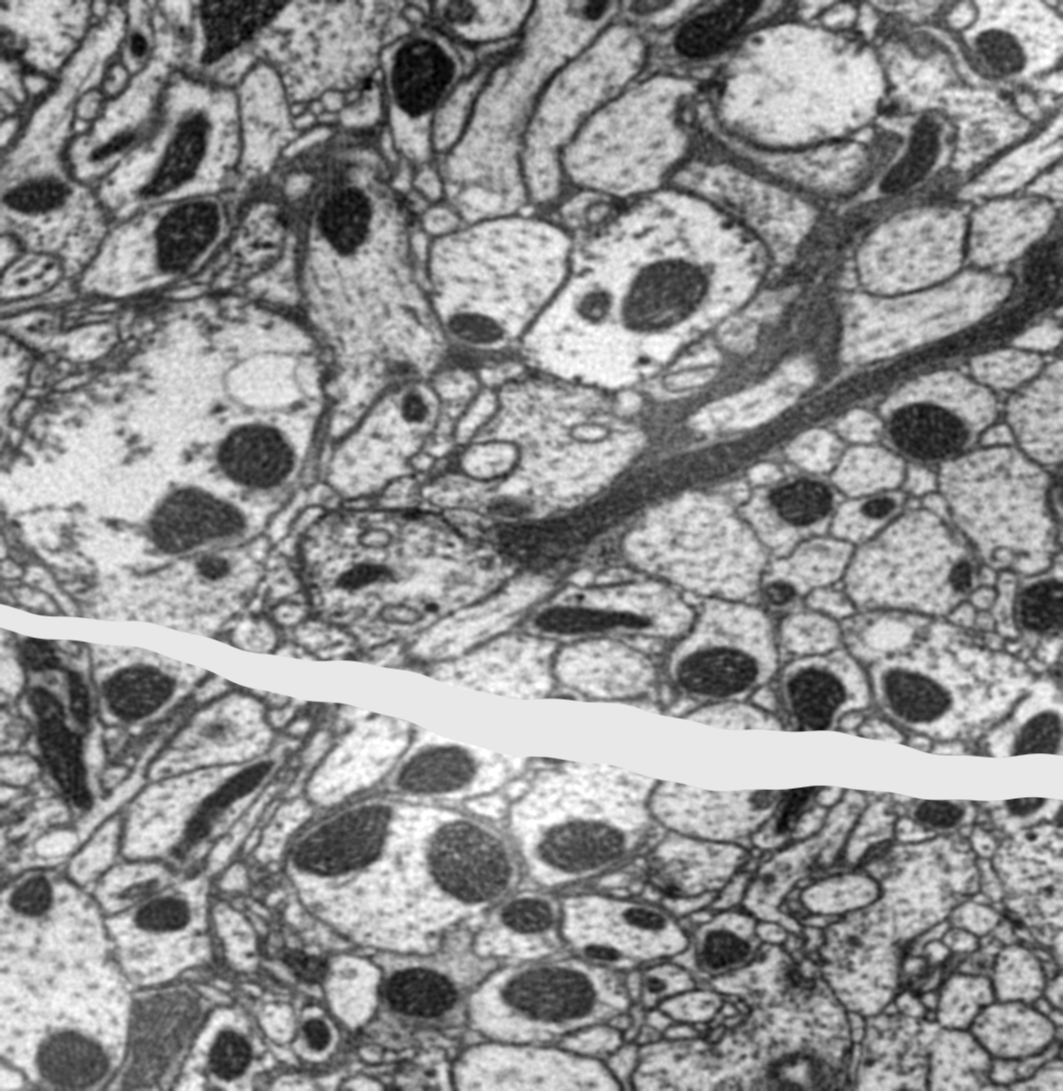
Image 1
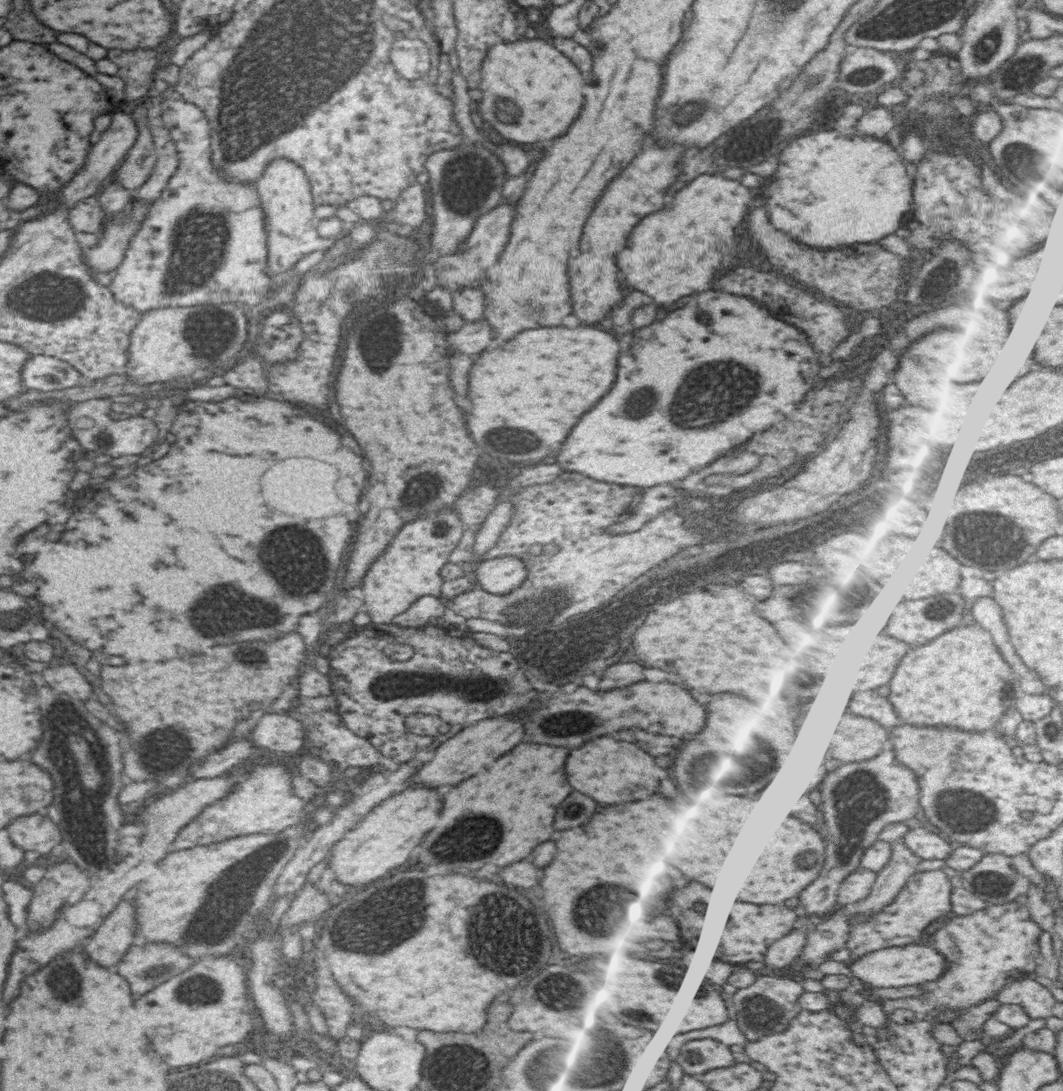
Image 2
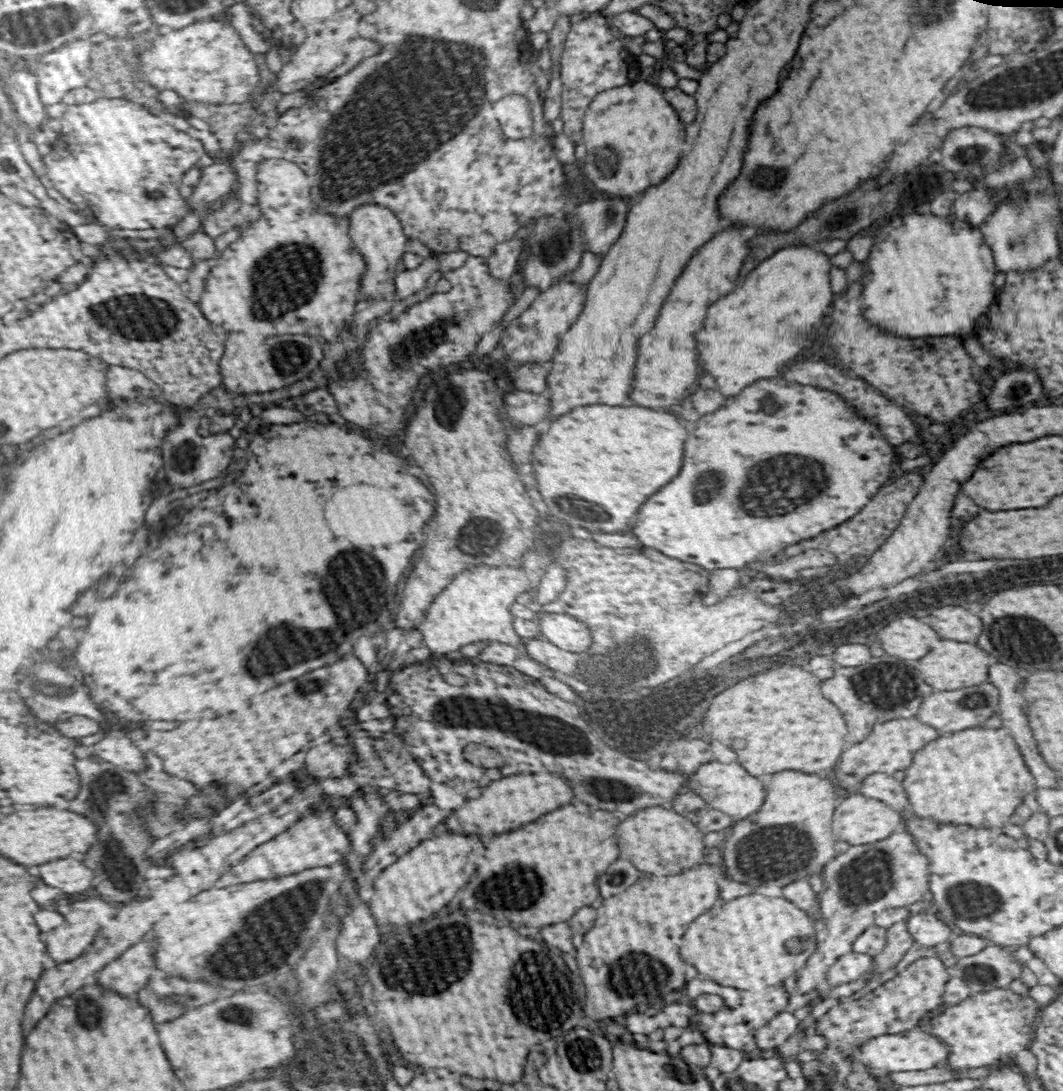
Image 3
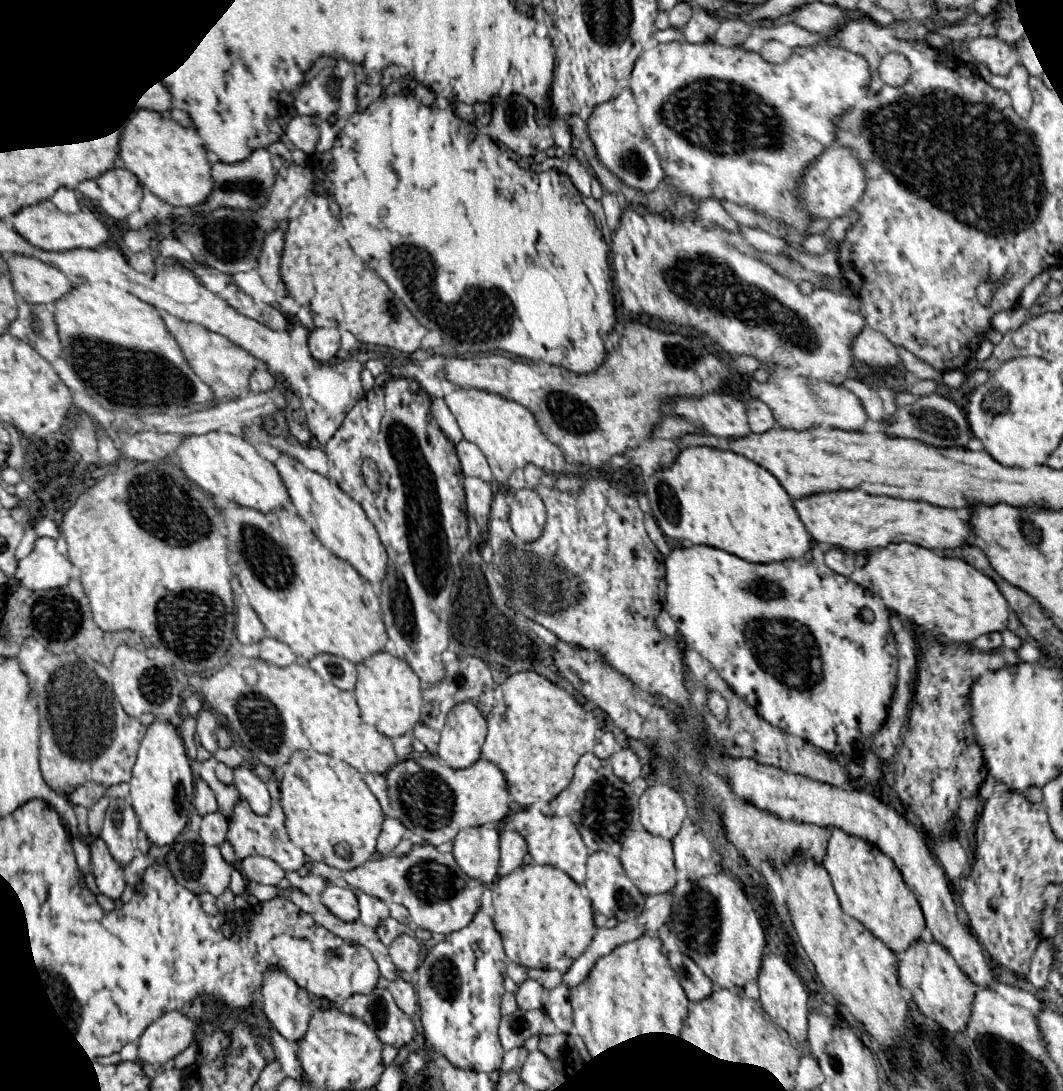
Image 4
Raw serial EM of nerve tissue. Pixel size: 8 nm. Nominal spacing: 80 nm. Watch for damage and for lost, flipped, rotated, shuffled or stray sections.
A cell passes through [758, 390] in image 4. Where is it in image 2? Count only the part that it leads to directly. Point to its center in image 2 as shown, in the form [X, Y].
[485, 247]

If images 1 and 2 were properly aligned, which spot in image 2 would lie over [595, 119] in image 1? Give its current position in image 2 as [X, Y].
[645, 225]

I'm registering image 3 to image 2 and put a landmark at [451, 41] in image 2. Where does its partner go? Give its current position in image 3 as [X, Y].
[560, 93]

